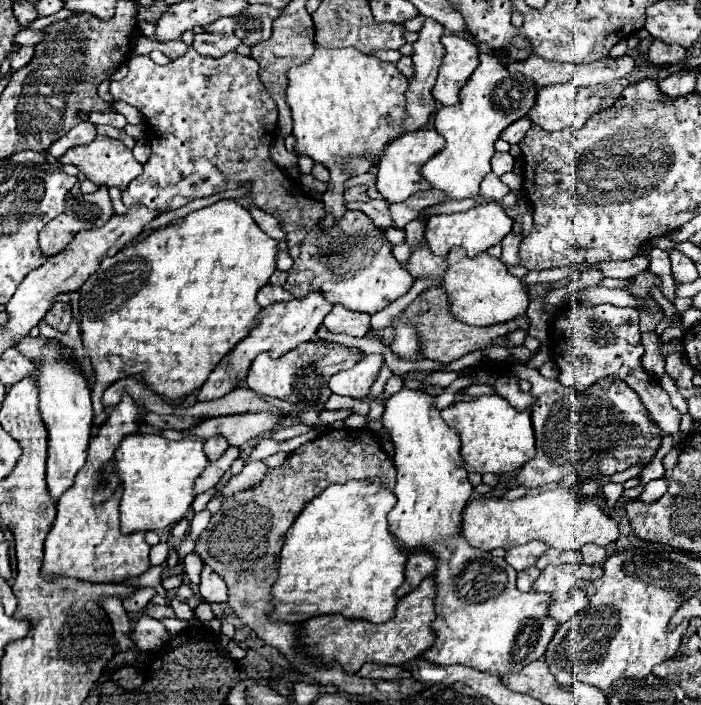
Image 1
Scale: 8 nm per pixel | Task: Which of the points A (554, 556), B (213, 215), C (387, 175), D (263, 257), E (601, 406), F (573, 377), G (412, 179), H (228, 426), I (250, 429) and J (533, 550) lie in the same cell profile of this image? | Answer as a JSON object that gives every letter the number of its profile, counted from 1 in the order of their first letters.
{"A":1,"B":2,"C":3,"D":2,"E":4,"F":5,"G":3,"H":6,"I":6,"J":7}

